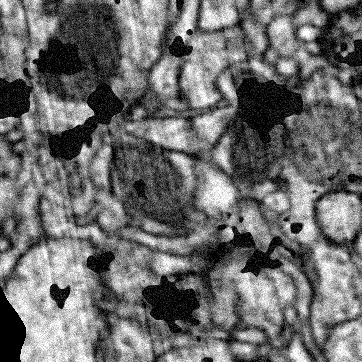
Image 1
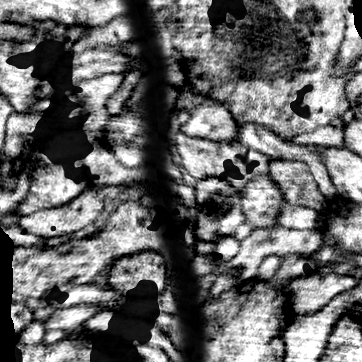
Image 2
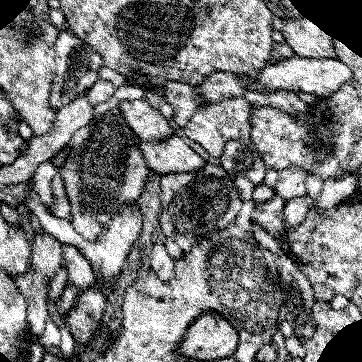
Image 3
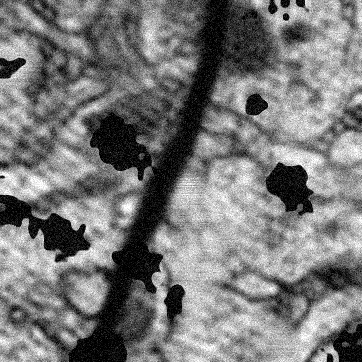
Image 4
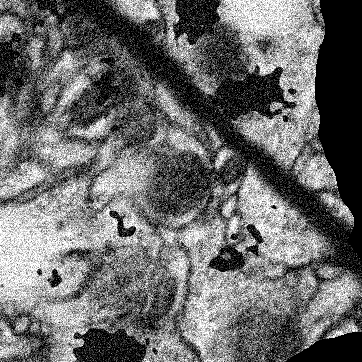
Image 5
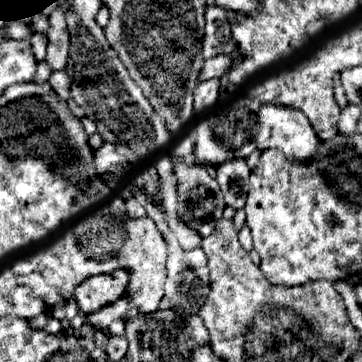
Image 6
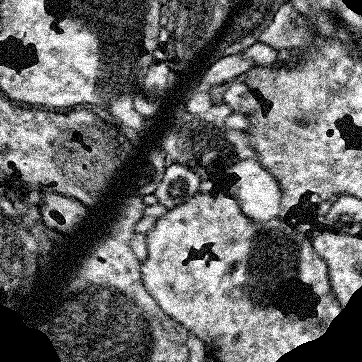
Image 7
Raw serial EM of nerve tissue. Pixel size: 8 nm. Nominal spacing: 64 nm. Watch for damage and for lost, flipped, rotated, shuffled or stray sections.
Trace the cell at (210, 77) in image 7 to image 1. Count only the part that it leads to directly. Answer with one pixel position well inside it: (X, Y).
(171, 133)

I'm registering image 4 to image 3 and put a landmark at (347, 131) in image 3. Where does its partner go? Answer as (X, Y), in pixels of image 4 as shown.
(296, 242)

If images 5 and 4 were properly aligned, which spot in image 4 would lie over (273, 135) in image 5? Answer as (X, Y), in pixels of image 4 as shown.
(291, 113)

